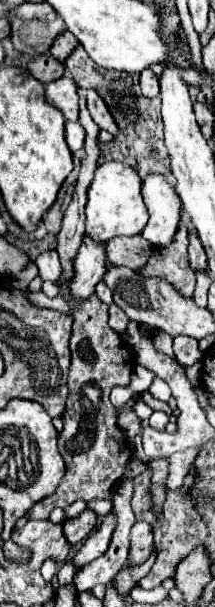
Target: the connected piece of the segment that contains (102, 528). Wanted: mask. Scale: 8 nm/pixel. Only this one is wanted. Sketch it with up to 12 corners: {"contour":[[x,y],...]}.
{"contour":[[107,515],[73,557],[83,569],[107,551],[115,519]]}

